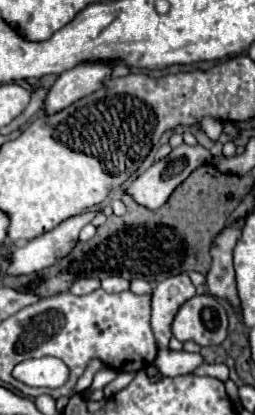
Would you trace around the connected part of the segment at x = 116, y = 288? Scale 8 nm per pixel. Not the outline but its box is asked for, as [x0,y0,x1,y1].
[102,276,130,292]

